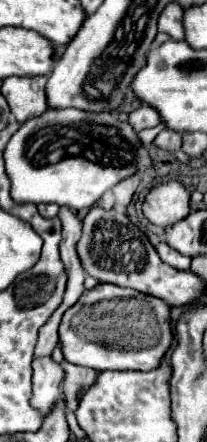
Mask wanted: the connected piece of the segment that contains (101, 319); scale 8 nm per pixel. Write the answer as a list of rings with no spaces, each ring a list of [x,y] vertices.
[[[110,283],[84,291],[84,297],[64,313],[60,325],[64,359],[96,371],[152,371],[172,347],[172,339],[170,307],[164,301]]]

